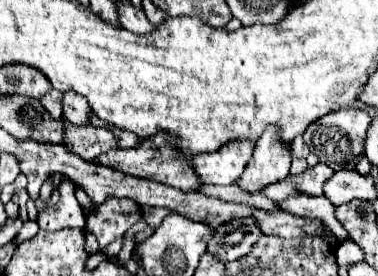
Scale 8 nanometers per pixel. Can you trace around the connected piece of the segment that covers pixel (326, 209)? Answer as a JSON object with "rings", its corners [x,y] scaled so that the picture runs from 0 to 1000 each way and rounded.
{"rings":[[[783,707],[767,714],[762,728],[746,728],[735,743],[746,764],[794,779],[794,786],[820,786],[820,793],[847,793],[857,801],[857,815],[899,866],[899,873],[921,873],[921,844],[910,837],[910,822],[899,815],[899,801],[889,801],[889,750],[852,707],[852,714],[820,714],[820,707]]]}

